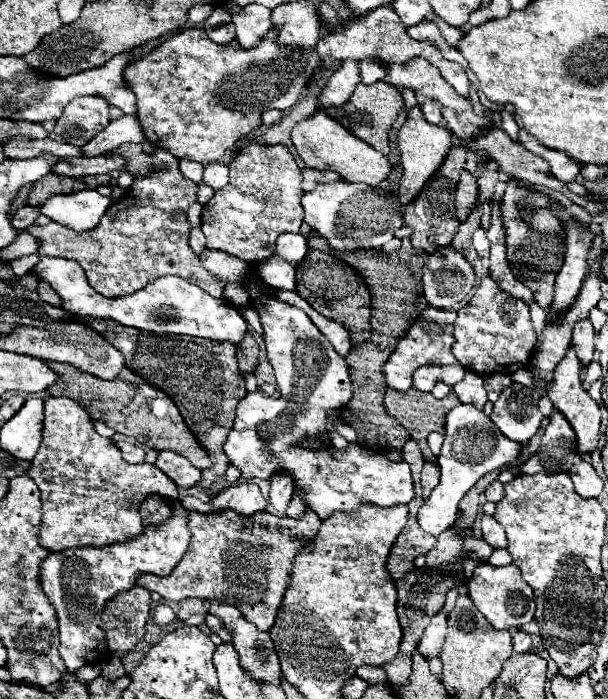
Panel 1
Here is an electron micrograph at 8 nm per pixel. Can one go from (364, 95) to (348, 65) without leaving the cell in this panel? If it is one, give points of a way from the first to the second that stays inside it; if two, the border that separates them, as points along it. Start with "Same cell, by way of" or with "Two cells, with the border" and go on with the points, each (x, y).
Two cells, with the border (325, 111), (329, 108), (341, 108), (343, 104), (346, 104), (351, 99), (351, 96), (353, 95), (353, 92), (355, 91), (357, 84), (360, 83)

